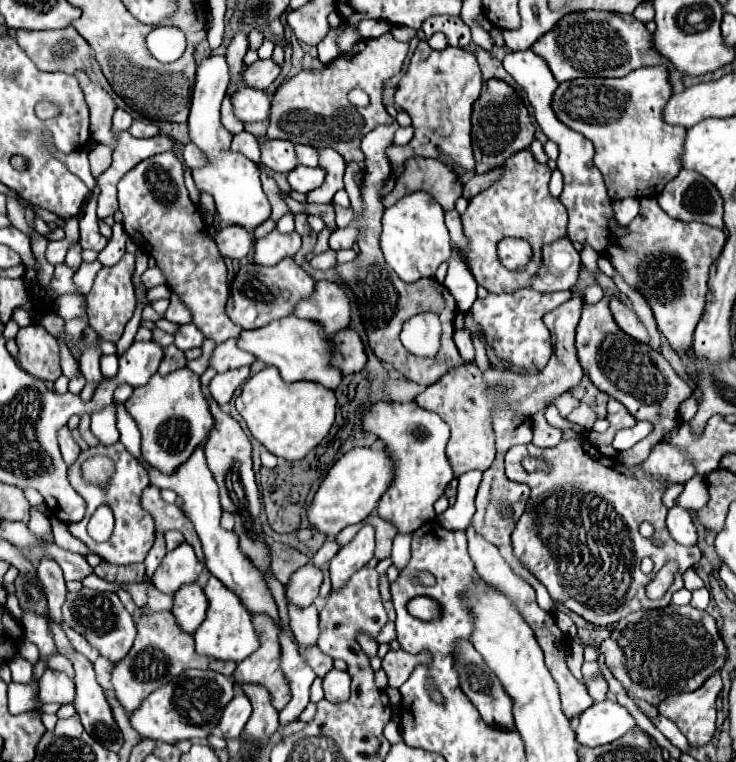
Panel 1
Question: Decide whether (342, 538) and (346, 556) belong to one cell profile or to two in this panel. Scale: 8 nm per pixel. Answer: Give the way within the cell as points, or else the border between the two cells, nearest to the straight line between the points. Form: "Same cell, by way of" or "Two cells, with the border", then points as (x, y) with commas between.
Two cells, with the border (340, 547), (344, 547), (351, 541), (359, 532), (359, 529), (363, 527), (364, 522)

